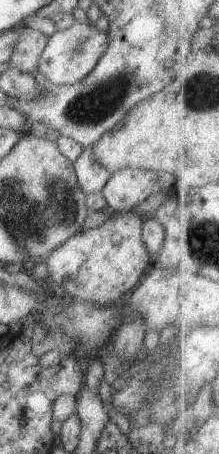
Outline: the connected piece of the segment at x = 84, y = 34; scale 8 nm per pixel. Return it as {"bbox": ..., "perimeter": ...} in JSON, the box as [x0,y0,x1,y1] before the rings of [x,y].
{"bbox":[34,20,109,86],"perimeter":[[[78,20],[65,30],[58,30],[49,37],[48,43],[39,59],[39,66],[34,77],[55,86],[65,86],[84,79],[97,66],[98,60],[109,46],[106,33],[99,31],[92,24],[80,24]]]}

